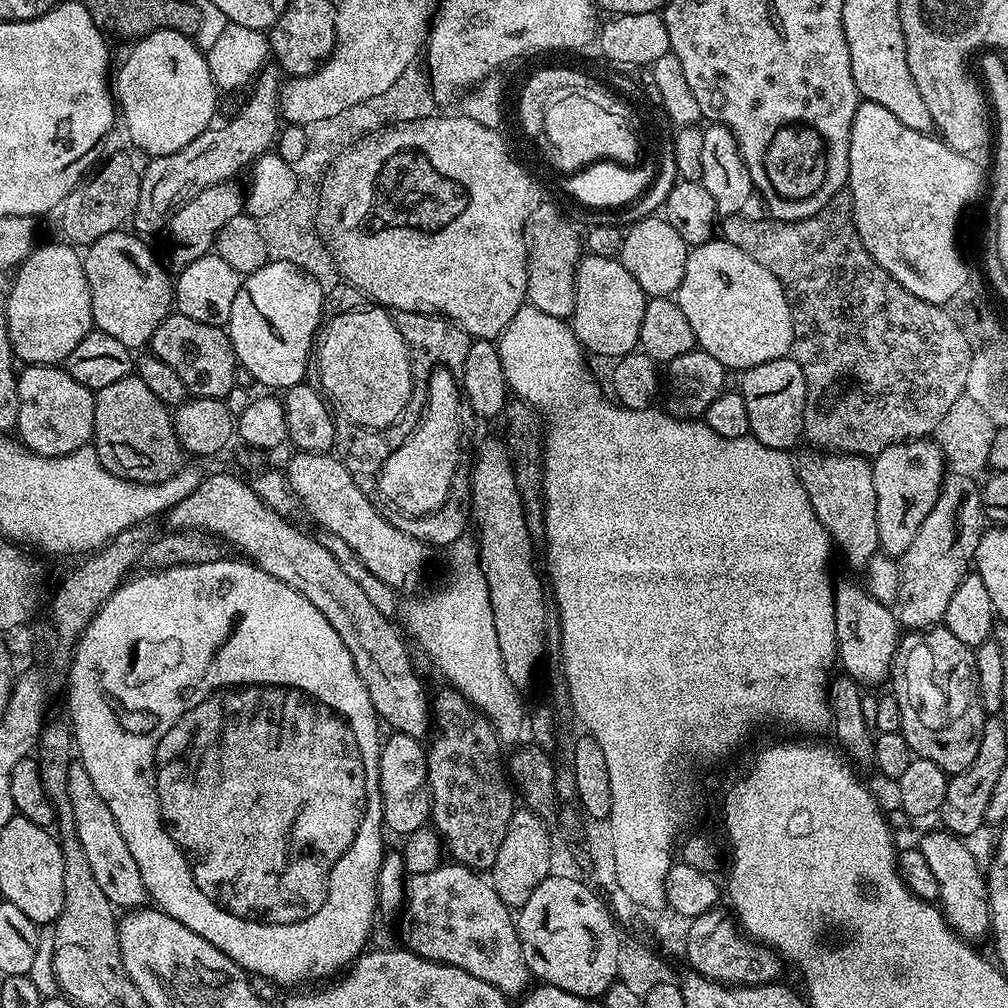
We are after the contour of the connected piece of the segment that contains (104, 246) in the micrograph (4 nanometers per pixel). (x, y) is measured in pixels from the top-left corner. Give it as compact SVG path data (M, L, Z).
M121 230L98 238L98 242L87 245L82 259L90 282L95 331L110 334L122 346L137 350L151 341L154 330L173 311L174 284L156 261L155 254L140 241L143 239L129 232Z

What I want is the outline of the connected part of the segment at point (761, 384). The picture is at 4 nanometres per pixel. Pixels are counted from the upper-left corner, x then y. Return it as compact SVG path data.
M791 358L762 362L762 366L754 366L743 373L738 385L741 398L746 402L746 414L750 417L750 434L762 446L792 450L804 436L804 411L808 401L808 383L802 374L802 366Z

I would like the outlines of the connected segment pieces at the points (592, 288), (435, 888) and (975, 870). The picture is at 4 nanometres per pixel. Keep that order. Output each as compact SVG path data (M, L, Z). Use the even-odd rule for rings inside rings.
M585 255L576 267L576 293L574 310L570 317L572 333L581 349L596 356L619 358L637 351L642 330L642 314L649 297L644 295L642 286L630 278L630 270L622 266L615 256Z
M455 862L441 863L428 874L409 875L404 888L404 913L400 916L400 940L405 949L423 960L433 960L446 966L458 966L482 982L490 982L502 995L519 998L529 991L534 977L526 966L522 942L518 938L513 909L494 890L491 879L484 880L479 871Z
M939 830L928 832L918 843L918 849L926 858L931 873L938 881L938 904L944 913L944 919L960 937L969 942L977 942L989 935L990 913L988 911L988 886L982 864L967 848L965 841L953 832Z

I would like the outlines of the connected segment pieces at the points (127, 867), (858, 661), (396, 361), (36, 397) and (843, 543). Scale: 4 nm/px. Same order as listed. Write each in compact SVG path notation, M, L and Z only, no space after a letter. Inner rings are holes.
M73 762L66 780L68 804L72 807L72 824L76 827L75 843L86 850L86 862L90 862L90 870L94 873L98 886L102 886L102 894L106 894L106 898L117 910L135 910L141 907L145 903L146 893L138 862L134 862L134 854L130 854L130 846L126 846L126 838L122 838L122 830L118 830L118 822L114 822L110 806L106 806L102 794L98 794L94 787L94 778L86 774L86 766Z
M844 580L835 585L832 605L836 611L836 651L838 664L843 675L861 686L880 684L889 679L892 661L896 659L896 649L900 643L902 629L898 616L889 605L874 598L860 583L851 584Z
M380 306L331 317L314 344L314 372L315 368L323 395L357 428L393 427L412 400L412 354L395 319Z
M29 364L21 367L17 378L18 418L15 431L24 447L39 456L61 456L85 447L94 430L93 389L74 382L63 367Z
M811 451L798 460L800 484L808 496L808 505L828 532L835 551L844 555L845 562L852 568L867 569L868 563L880 552L872 460L866 456L850 456L847 452Z

